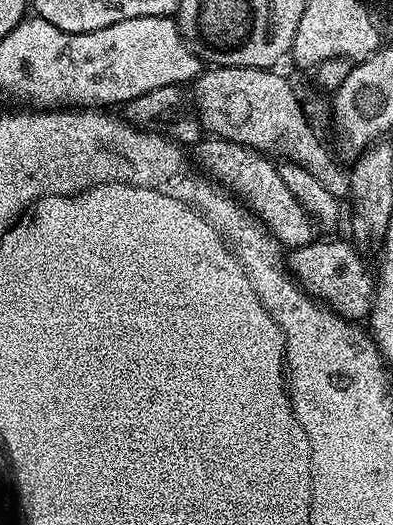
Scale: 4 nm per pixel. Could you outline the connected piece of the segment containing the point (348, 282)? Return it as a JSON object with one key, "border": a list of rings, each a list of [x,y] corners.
{"border":[[[314,239],[296,244],[295,249],[289,253],[289,268],[300,286],[306,287],[315,294],[324,304],[329,304],[336,312],[348,319],[363,319],[370,314],[371,297],[375,294],[375,278],[373,269],[363,262],[363,257],[354,249],[356,246],[350,240],[347,241],[321,241]]]}

